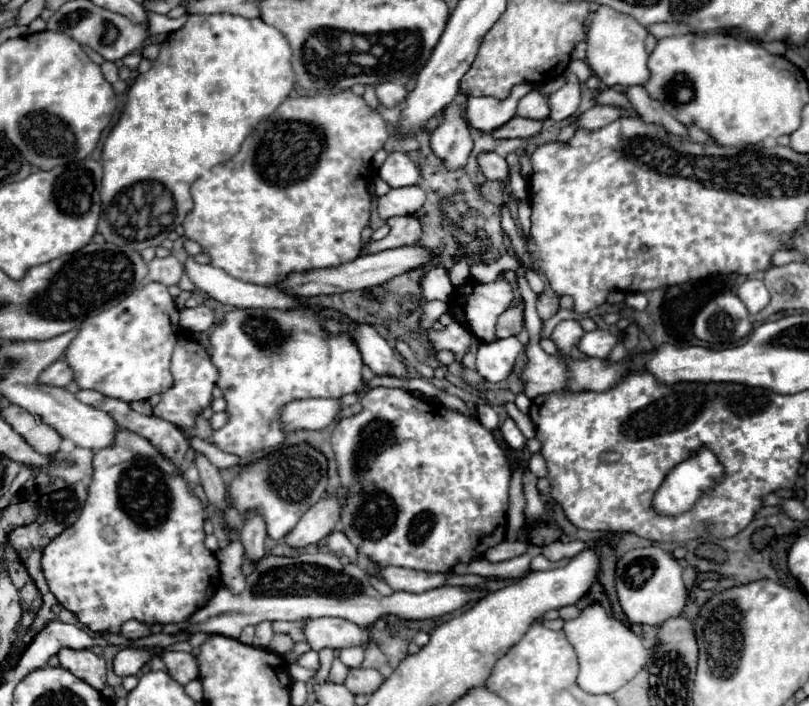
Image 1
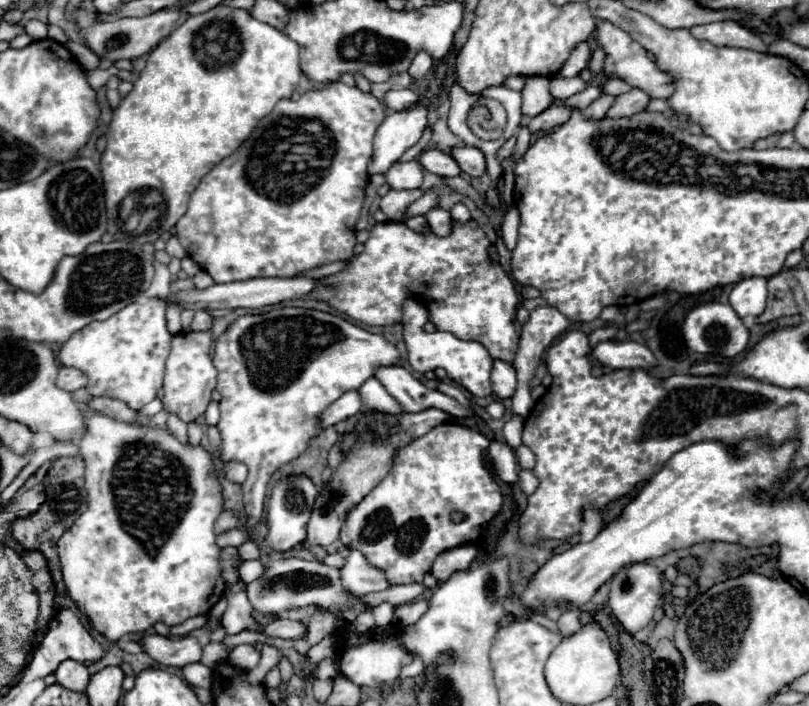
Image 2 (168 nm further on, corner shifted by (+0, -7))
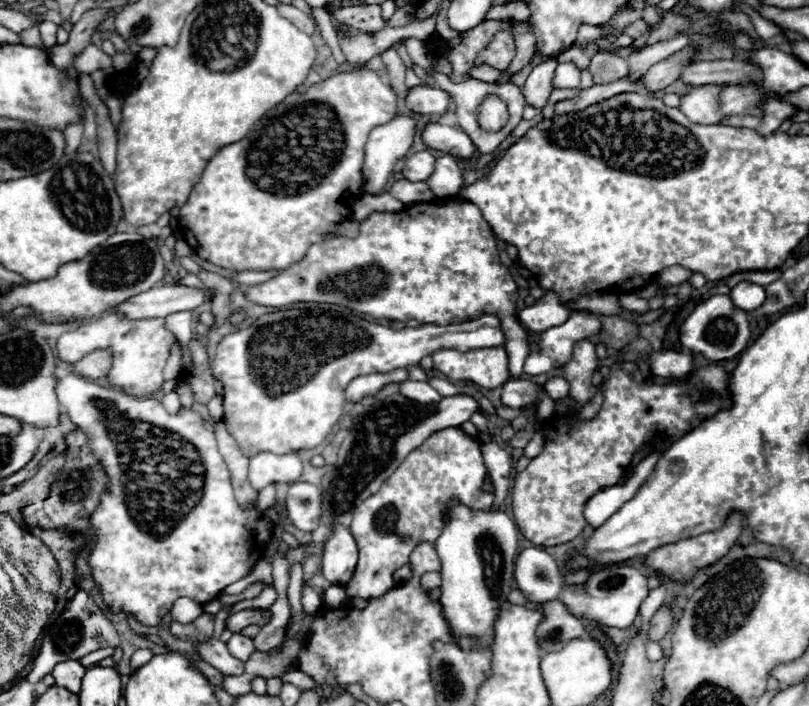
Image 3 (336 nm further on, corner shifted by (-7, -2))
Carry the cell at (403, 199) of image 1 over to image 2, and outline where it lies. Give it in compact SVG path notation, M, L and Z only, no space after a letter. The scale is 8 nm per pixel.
M389 190L381 198L381 212L391 222L403 222L405 210L409 208L409 204L413 204L417 198L421 198L421 194L423 194L423 190L401 190L401 192Z

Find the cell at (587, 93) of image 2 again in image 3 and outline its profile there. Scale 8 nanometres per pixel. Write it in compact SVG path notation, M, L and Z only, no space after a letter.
M554 89L548 97L550 103L558 103L558 101L564 101L564 99L572 99L578 95L578 89Z

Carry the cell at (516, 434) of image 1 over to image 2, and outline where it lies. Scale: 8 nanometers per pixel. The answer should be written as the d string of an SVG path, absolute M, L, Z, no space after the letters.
M493 440L489 446L489 464L493 472L507 484L517 484L519 474L517 474L517 458L513 448L507 442L497 442Z

